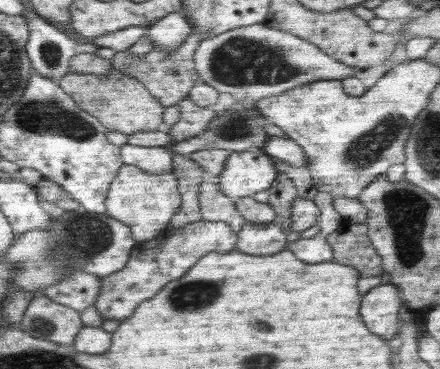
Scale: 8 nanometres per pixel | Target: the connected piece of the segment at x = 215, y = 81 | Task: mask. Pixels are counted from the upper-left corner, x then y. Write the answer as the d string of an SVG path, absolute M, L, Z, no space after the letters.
M266 23L238 27L216 37L202 39L193 59L201 82L212 85L219 93L230 93L238 101L252 99L254 103L302 84L341 80L358 73L358 69L326 56L309 41L286 30L272 29Z

